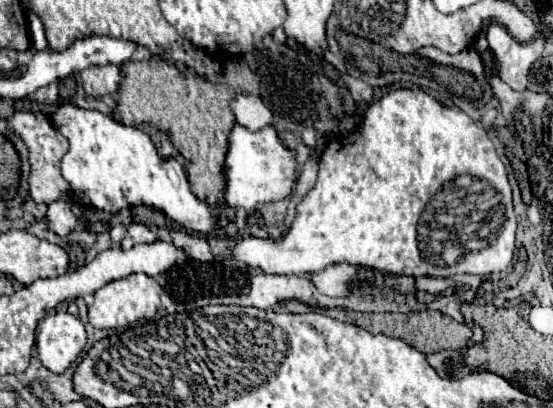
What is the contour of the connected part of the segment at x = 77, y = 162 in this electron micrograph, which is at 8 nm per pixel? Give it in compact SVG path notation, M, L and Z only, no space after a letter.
M73 103L61 105L51 115L51 121L69 141L69 151L61 161L61 171L73 189L75 201L83 207L119 213L123 207L131 205L153 205L183 229L199 235L207 235L215 225L225 227L229 223L227 217L211 217L207 203L199 201L189 191L189 181L185 181L181 165L173 157L159 157L153 141L141 129L123 125L99 111L81 109Z

